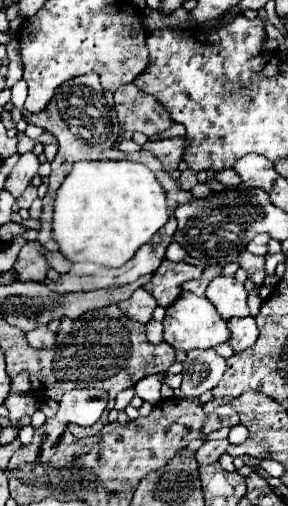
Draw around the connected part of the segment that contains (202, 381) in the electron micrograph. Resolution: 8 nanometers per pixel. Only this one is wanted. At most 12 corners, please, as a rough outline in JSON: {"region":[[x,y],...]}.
{"region":[[191,349],[183,361],[181,393],[213,389],[227,361],[215,349]]}

